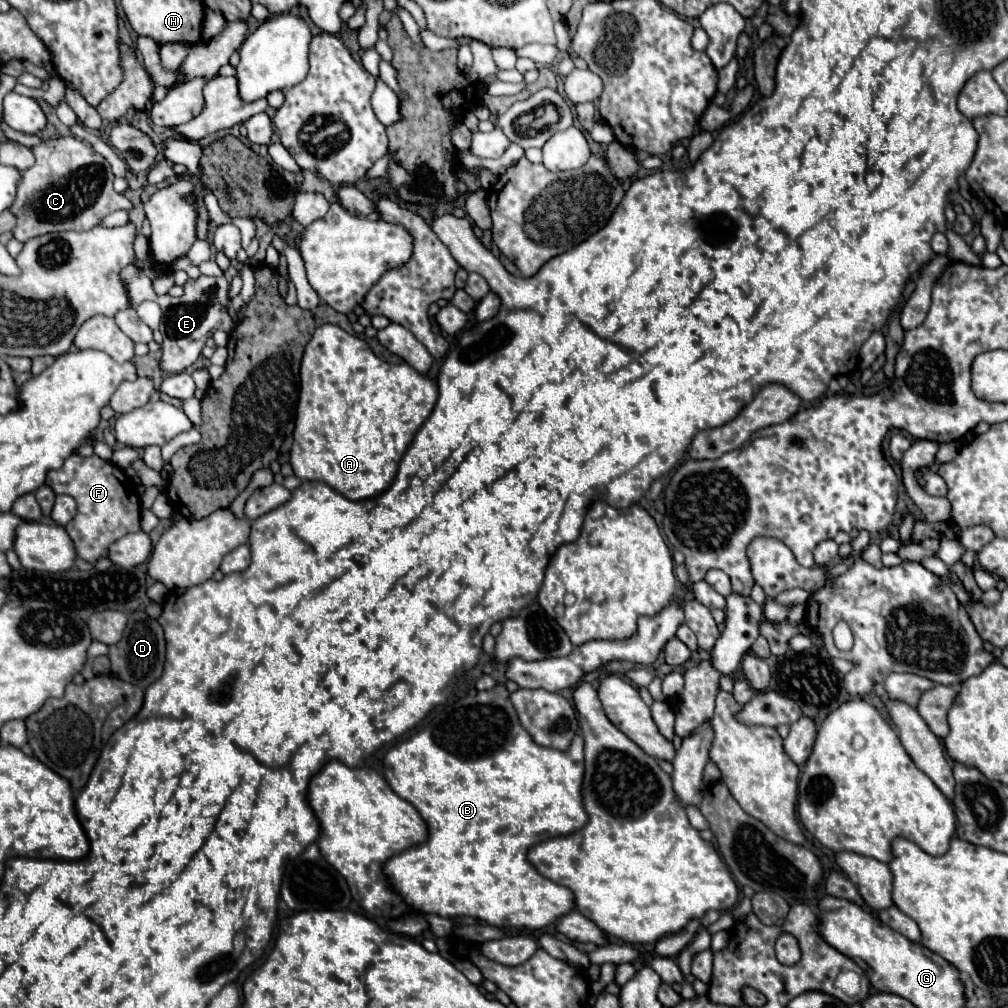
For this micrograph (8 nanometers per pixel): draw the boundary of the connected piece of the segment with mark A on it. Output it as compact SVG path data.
M334 324L320 326L308 342L300 368L300 384L294 444L290 450L294 474L302 480L326 482L350 500L374 498L390 488L408 444L438 400L438 386L434 380L418 374L406 362L390 364L380 360L362 338Z

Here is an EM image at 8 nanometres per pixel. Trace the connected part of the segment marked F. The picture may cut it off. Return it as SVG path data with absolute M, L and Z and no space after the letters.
M72 454L64 460L62 468L48 472L46 484L56 494L68 494L78 502L78 514L66 524L66 532L74 540L78 558L82 560L86 560L86 554L88 560L96 560L98 556L94 554L106 554L110 544L140 530L140 494L136 484L122 468L98 458L96 454L90 458Z

